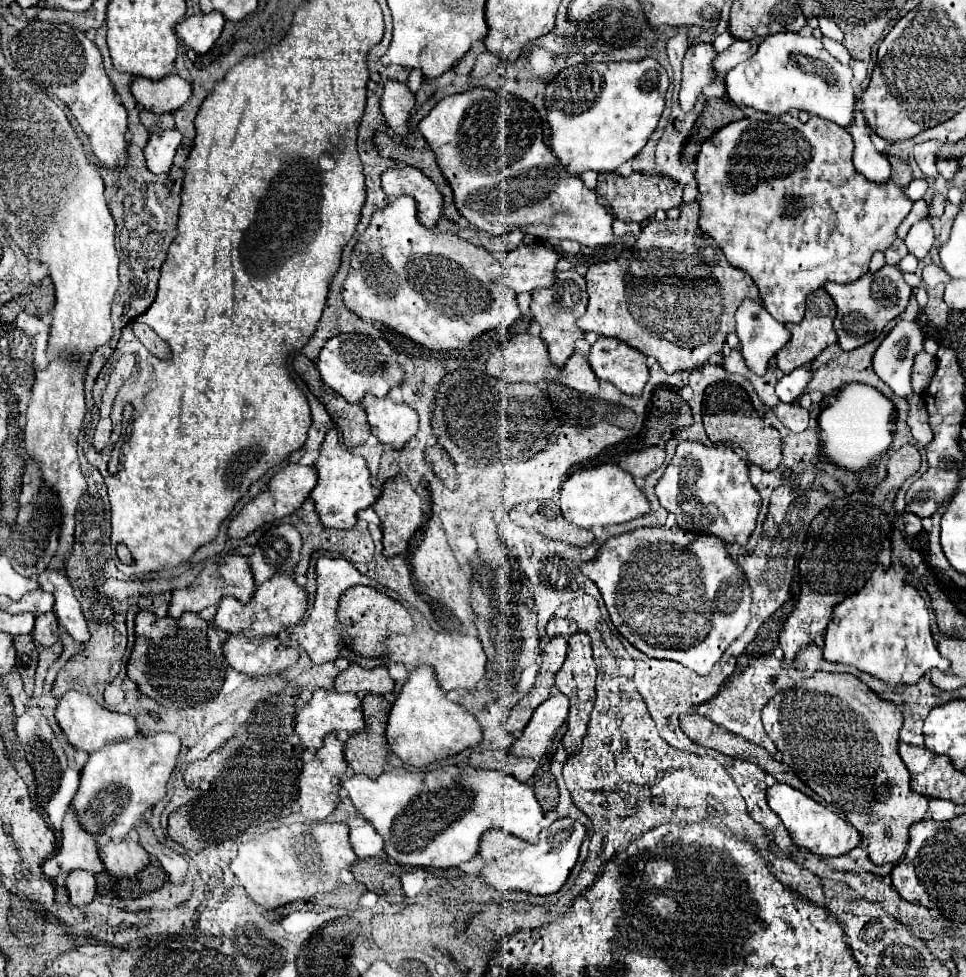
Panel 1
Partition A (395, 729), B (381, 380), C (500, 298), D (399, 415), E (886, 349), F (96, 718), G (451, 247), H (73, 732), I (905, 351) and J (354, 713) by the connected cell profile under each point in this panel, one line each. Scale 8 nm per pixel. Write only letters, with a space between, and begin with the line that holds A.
A
B
C G
D
E I
F H
J

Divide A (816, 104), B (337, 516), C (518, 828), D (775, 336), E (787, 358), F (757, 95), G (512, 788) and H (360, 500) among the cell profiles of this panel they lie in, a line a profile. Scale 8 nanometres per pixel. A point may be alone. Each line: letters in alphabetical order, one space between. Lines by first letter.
A F
B H
C G
D
E

